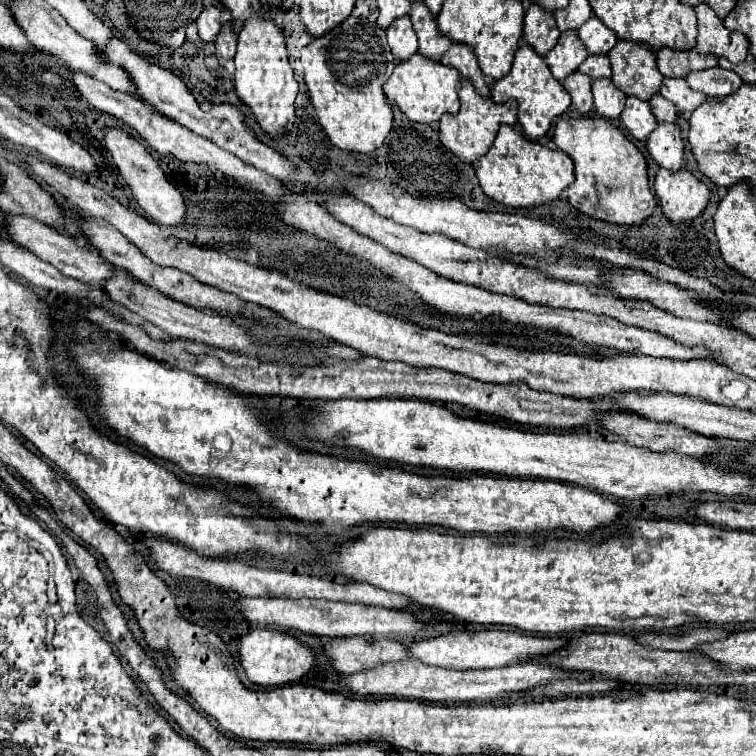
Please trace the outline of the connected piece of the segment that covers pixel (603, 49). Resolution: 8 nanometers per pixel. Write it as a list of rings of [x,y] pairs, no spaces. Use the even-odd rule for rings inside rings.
[[[594,15],[578,29],[578,37],[590,55],[606,55],[616,45],[616,35]]]

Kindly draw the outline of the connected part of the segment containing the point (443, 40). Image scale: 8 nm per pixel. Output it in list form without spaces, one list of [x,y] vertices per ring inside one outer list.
[[[412,3],[410,19],[412,19],[414,31],[418,35],[418,53],[424,55],[426,59],[440,61],[444,51],[448,51],[448,47],[450,47],[450,43],[448,43],[450,39],[438,31],[436,19],[430,15],[428,7],[424,3]]]

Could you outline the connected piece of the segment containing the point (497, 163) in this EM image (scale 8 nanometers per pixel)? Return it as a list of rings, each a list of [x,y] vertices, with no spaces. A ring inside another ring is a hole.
[[[502,125],[490,151],[478,161],[476,177],[486,197],[512,209],[532,209],[546,205],[562,195],[562,191],[574,183],[574,165],[562,151],[550,151],[548,147],[526,139],[518,129]]]

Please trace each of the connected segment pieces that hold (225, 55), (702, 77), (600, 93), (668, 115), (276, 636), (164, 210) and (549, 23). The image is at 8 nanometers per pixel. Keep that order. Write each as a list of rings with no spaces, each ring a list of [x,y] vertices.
[[[226,23],[216,39],[216,51],[214,55],[218,57],[218,63],[224,65],[228,59],[232,59],[236,53],[236,33],[230,27],[230,23]]]
[[[714,67],[714,69],[690,73],[686,77],[686,83],[694,91],[700,91],[708,97],[726,97],[726,95],[732,95],[734,91],[740,89],[742,79],[734,71]]]
[[[596,79],[592,83],[592,95],[594,95],[596,115],[600,115],[604,119],[620,117],[620,111],[624,109],[626,95],[614,87],[612,79]]]
[[[660,93],[650,99],[650,107],[652,107],[652,113],[654,113],[654,117],[656,117],[658,121],[674,123],[676,117],[678,117],[678,111],[676,111],[674,103],[670,103],[668,99],[664,99]]]
[[[252,629],[248,635],[238,639],[238,659],[248,679],[260,687],[284,687],[302,679],[314,665],[312,651],[298,643],[292,635],[272,629]]]
[[[120,127],[104,129],[104,143],[106,143],[106,147],[114,159],[116,169],[120,171],[120,175],[124,177],[124,181],[132,189],[132,195],[136,197],[138,205],[146,211],[146,215],[152,221],[156,221],[158,225],[182,225],[184,199],[182,199],[180,191],[168,183],[168,179],[162,173],[162,167],[152,157],[148,147]]]
[[[526,3],[526,15],[524,15],[524,43],[530,45],[534,51],[538,51],[542,57],[558,43],[560,31],[554,21],[554,13],[542,11],[542,7],[534,3]]]

